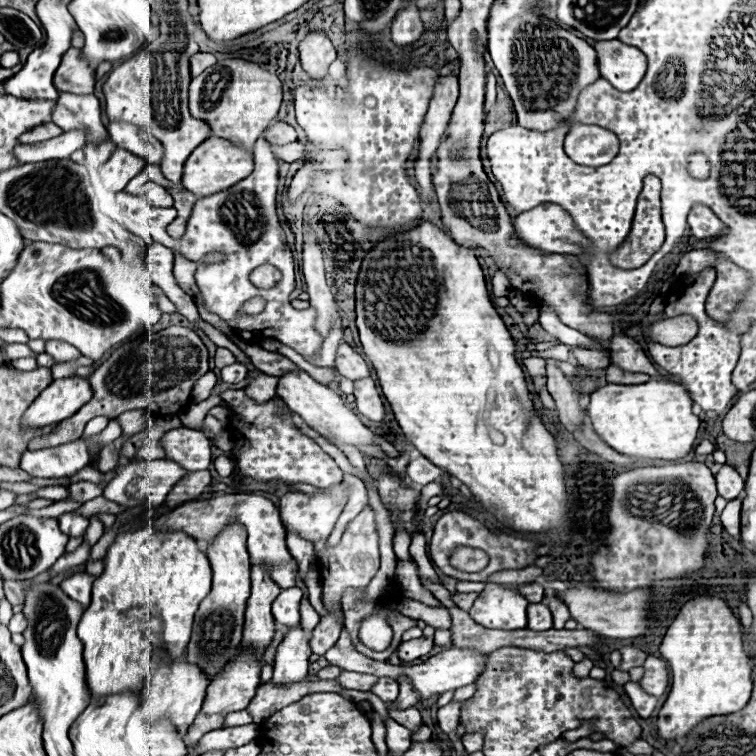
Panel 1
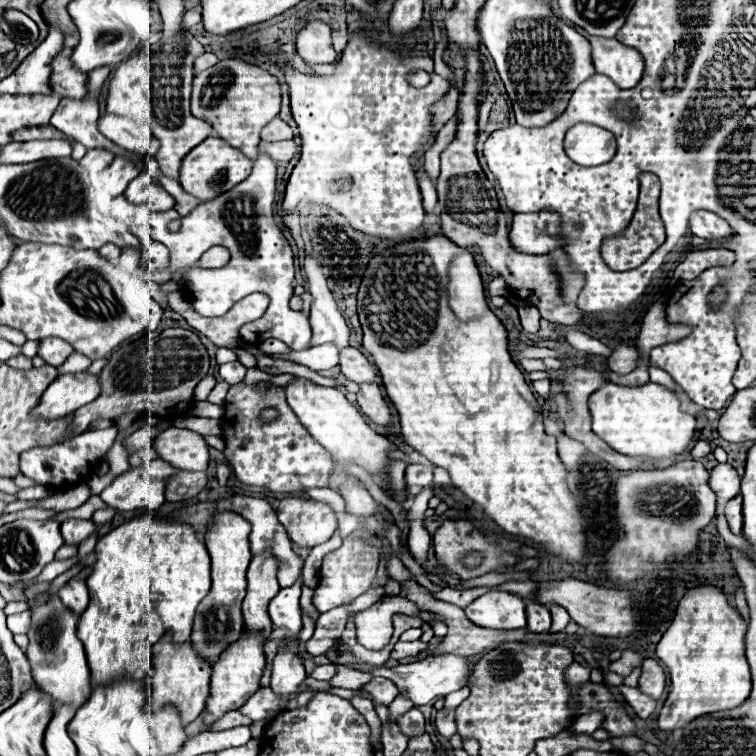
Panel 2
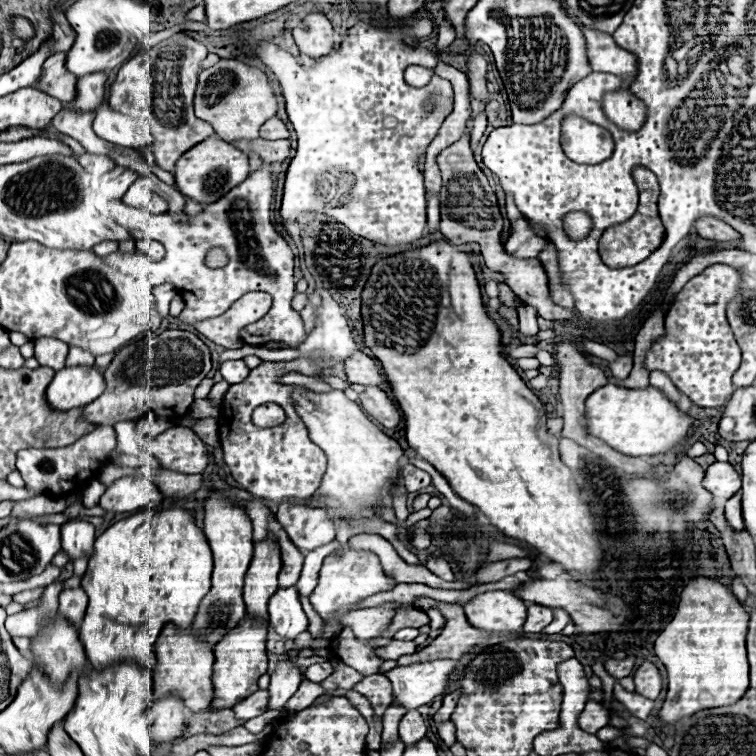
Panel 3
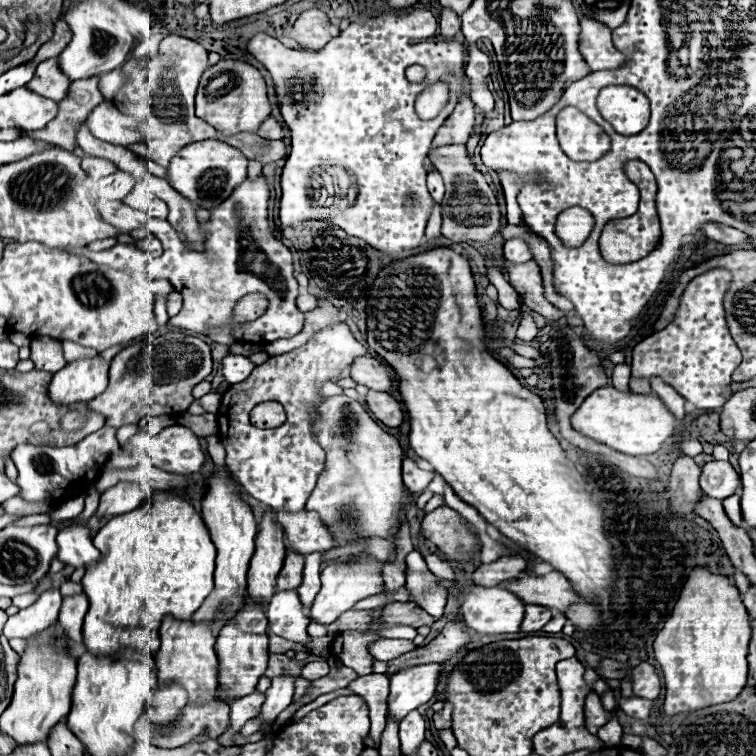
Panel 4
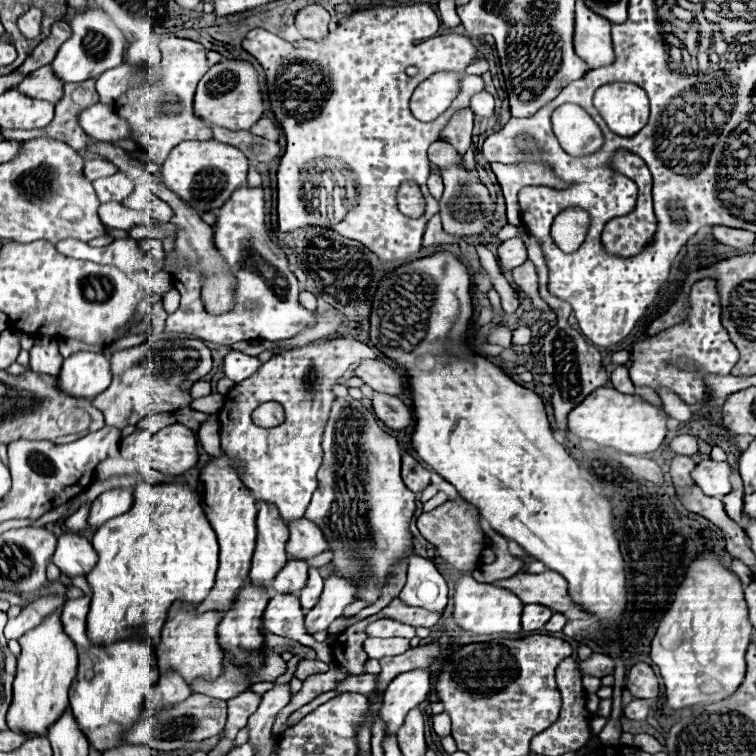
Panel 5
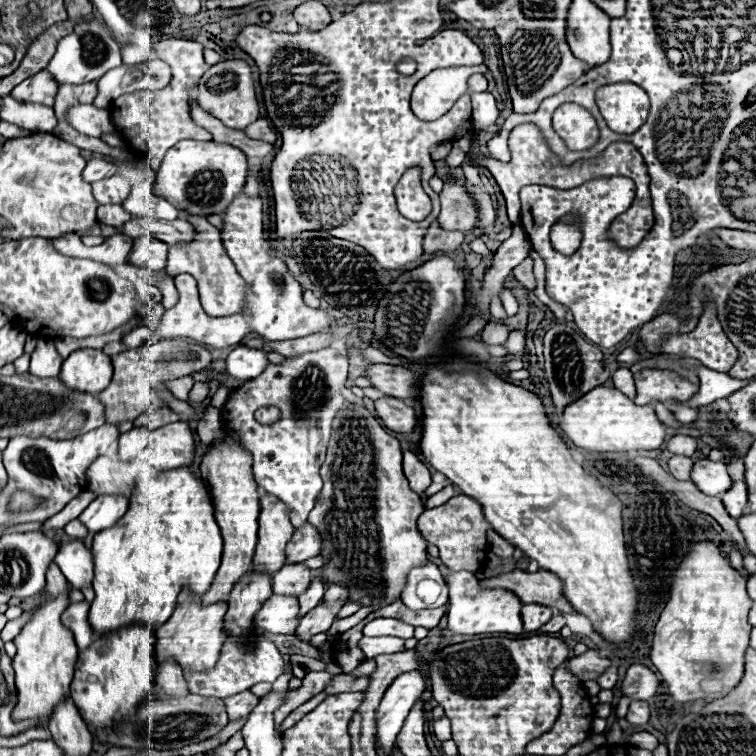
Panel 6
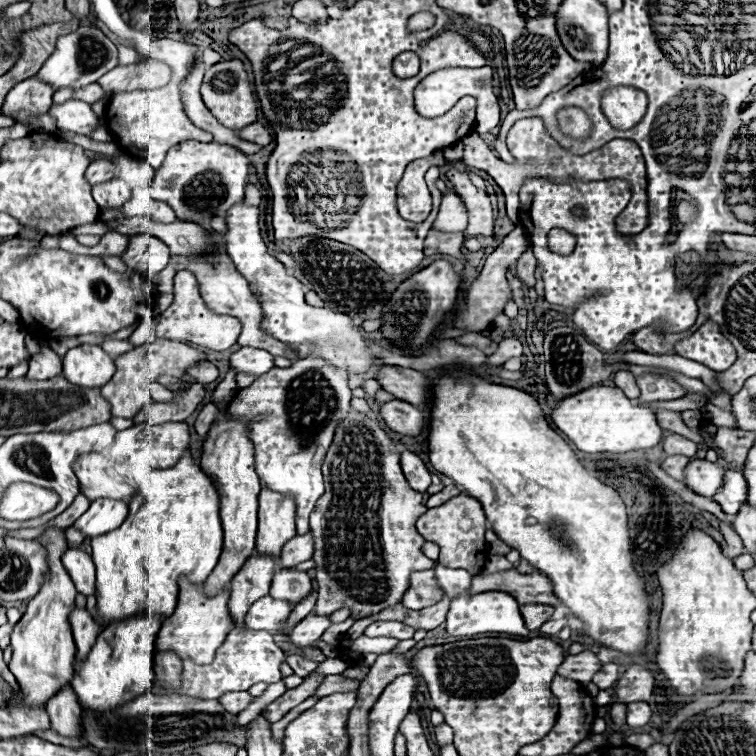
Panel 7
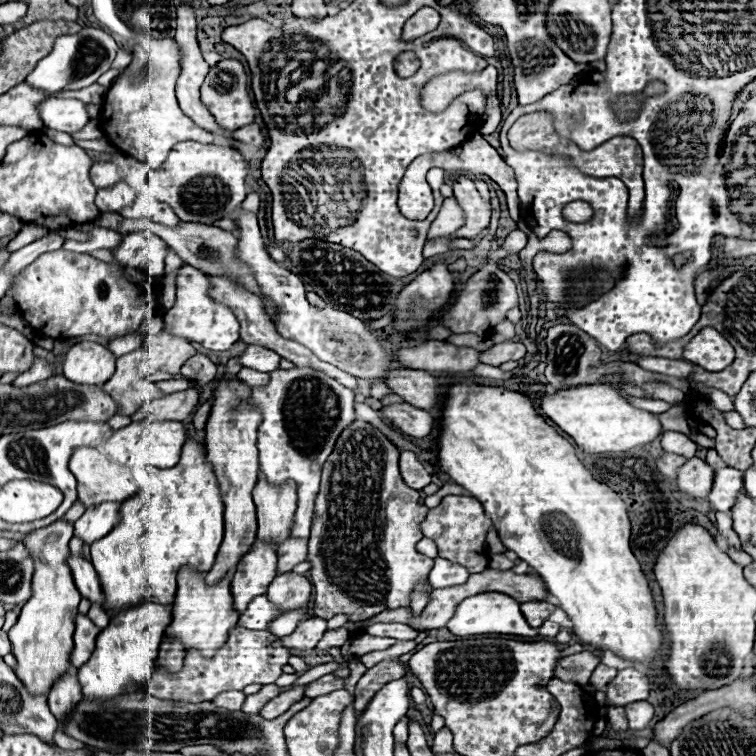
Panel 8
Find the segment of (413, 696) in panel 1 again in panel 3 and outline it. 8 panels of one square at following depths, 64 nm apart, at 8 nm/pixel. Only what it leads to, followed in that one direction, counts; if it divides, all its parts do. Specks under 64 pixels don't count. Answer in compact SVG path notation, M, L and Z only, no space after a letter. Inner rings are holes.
M392 704L384 716L382 716L382 724L384 724L384 732L382 732L382 746L394 742L398 738L398 722L400 718L406 714L408 710L404 706L398 706L398 704Z

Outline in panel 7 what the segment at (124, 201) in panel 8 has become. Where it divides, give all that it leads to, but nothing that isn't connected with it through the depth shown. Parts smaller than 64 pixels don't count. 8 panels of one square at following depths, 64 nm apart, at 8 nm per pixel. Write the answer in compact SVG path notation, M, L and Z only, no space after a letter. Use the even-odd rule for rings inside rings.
M108 180L108 184L94 184L92 196L100 208L120 208L126 200L130 200L130 188L124 180Z

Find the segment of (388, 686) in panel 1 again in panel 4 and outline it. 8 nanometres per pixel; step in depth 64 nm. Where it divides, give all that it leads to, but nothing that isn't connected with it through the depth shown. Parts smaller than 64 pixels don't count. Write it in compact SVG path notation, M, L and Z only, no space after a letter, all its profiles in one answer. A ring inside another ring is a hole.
M368 674L356 678L350 686L352 692L360 694L370 708L370 736L374 742L380 742L380 734L386 724L386 714L388 714L388 676L386 674Z

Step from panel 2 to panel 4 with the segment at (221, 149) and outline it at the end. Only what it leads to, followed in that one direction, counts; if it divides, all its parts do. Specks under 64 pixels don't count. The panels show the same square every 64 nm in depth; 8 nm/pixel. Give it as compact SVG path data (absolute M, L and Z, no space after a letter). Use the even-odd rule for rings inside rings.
M202 140L196 144L188 144L188 148L182 148L172 158L168 166L168 182L190 202L198 204L200 208L210 210L222 200L226 200L230 192L240 182L246 180L246 166L248 166L248 158L240 150L220 140Z

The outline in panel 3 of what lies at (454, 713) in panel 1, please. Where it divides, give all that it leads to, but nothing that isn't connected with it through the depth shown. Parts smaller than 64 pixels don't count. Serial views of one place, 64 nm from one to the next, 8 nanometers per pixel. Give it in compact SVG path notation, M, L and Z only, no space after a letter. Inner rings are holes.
M450 720L438 724L438 734L440 734L440 738L442 738L448 746L452 746L452 744L456 742L456 736L454 736L454 724L452 724Z

